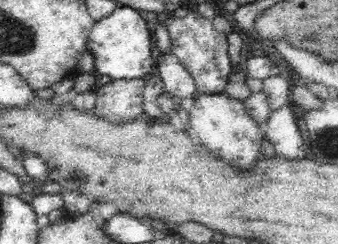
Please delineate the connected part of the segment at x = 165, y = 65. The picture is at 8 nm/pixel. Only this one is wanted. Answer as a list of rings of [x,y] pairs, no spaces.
[[[172,52],[160,54],[155,71],[162,78],[166,92],[178,101],[196,97],[198,91],[193,77]]]

